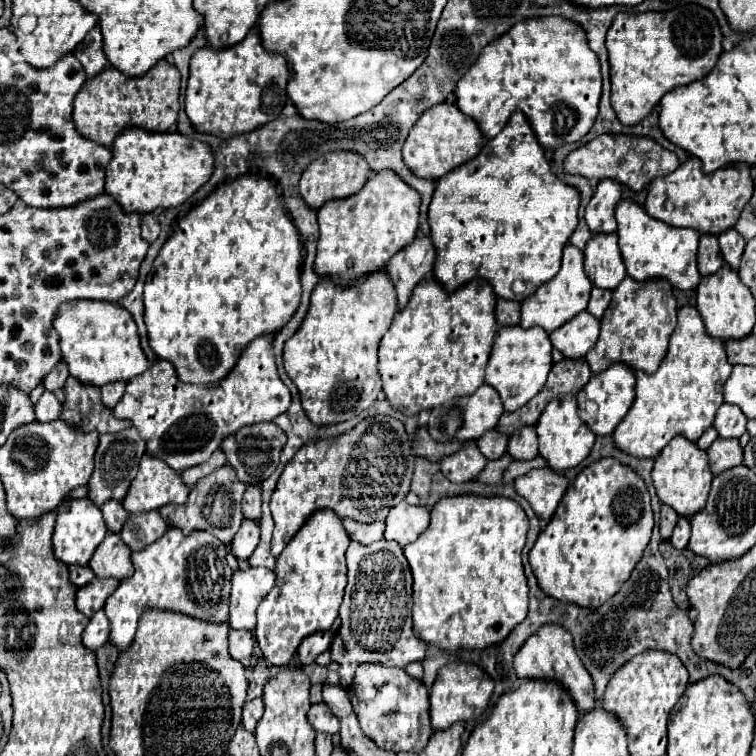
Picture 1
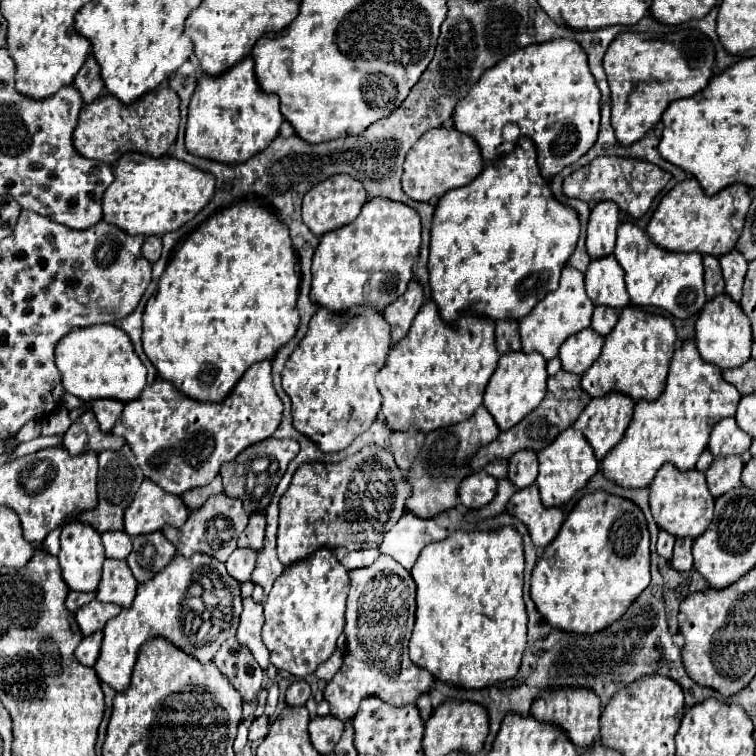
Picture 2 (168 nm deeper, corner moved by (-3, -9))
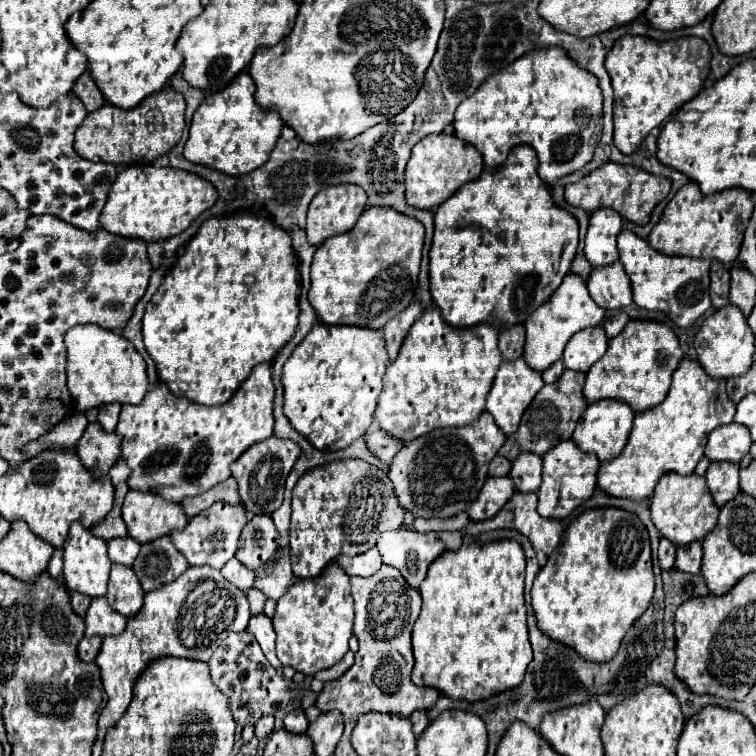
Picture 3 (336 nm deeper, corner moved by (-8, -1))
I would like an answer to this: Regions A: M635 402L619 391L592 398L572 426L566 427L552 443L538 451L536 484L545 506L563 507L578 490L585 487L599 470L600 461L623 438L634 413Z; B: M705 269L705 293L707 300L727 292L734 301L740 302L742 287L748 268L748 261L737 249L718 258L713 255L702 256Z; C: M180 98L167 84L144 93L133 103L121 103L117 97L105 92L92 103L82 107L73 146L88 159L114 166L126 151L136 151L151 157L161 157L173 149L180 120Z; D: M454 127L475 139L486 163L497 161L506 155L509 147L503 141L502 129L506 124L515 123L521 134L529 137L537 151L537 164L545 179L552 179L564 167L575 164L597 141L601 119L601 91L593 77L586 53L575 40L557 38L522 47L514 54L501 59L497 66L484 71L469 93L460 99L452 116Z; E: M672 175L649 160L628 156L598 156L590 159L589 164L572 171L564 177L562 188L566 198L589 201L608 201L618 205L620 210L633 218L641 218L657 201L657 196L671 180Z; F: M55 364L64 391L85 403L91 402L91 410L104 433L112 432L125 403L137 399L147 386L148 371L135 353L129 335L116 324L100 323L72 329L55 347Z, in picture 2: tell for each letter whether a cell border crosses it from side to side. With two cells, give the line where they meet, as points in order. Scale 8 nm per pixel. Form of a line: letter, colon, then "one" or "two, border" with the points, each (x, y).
A: two, border (572, 426), (582, 433), (589, 443), (594, 456), (599, 461)
B: two, border (719, 258), (719, 266), (726, 291)
C: one
D: one
E: one
F: two, border (91, 402), (97, 398), (117, 398), (124, 403)

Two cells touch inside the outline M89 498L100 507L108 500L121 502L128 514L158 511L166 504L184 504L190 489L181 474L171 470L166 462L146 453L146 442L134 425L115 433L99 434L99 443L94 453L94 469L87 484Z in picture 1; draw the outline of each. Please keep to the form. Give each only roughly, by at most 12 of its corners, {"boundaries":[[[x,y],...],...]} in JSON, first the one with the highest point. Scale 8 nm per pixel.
{"boundaries":[[[134,425],[99,434],[86,498],[122,503],[146,442]],[[144,453],[122,506],[129,515],[184,504],[181,474]]]}

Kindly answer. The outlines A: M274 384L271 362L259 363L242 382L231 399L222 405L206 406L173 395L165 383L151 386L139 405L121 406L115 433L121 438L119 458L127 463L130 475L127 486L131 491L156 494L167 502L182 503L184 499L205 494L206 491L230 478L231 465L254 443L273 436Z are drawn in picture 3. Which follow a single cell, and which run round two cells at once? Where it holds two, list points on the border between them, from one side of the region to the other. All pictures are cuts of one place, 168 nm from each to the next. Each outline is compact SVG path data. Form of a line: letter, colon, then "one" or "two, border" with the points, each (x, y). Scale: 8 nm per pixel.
A: one

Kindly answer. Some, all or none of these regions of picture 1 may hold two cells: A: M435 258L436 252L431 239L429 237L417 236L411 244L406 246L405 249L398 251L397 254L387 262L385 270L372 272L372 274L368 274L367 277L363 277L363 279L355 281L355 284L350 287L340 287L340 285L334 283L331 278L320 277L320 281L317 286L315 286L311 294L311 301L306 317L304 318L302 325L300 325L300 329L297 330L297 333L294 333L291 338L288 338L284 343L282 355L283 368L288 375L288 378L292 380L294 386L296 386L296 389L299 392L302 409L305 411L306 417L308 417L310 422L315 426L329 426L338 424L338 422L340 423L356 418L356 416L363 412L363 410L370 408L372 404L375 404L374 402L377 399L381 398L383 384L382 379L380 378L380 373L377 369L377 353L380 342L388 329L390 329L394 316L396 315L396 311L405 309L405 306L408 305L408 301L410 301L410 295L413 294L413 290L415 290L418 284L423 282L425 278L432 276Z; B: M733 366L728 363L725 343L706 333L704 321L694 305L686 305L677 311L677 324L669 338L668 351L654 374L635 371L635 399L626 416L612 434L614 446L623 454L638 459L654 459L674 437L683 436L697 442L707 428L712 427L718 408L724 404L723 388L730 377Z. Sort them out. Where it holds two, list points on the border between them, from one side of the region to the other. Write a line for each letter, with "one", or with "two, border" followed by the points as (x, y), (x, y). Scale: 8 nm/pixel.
A: two, border (385, 270), (394, 288), (398, 310)
B: one

